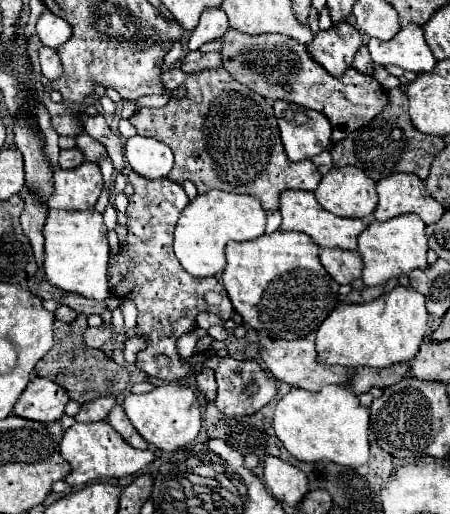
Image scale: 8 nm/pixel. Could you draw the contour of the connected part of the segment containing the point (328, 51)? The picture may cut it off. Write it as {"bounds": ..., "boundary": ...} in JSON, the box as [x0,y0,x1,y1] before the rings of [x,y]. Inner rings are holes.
{"bounds":[308,22,362,76],"boundary":[[[338,22],[332,28],[318,32],[312,44],[308,44],[308,50],[314,54],[314,60],[332,76],[342,76],[344,70],[352,64],[360,44],[362,34],[348,22]]]}

